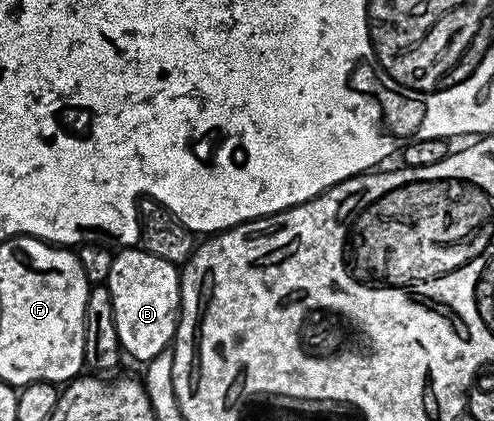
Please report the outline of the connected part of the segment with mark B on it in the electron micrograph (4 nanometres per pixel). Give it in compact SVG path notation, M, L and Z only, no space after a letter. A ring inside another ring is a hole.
M122 249L114 256L105 286L110 291L115 329L125 354L127 351L145 365L173 344L180 314L180 271L175 264L145 249Z

